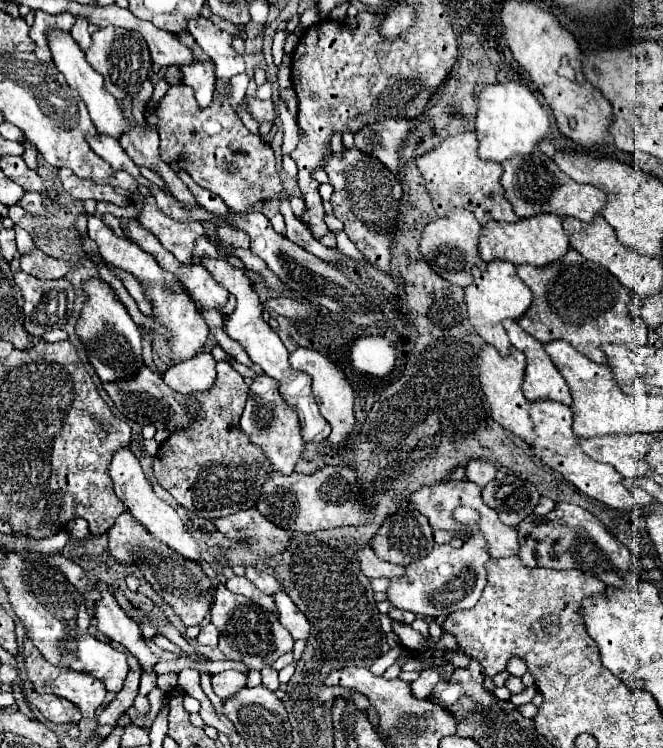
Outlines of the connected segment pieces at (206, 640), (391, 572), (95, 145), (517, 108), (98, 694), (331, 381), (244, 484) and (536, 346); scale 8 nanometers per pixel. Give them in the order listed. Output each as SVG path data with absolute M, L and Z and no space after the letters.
M206 624L202 630L200 630L200 634L198 634L198 642L200 644L206 644L206 646L216 646L218 644L218 636L220 636L220 632L216 632L216 626L214 624Z
M366 546L364 550L358 552L358 562L360 562L362 572L368 578L380 578L380 576L384 576L384 578L400 578L406 572L404 566L396 566L396 564L380 560L370 546Z
M96 134L96 136L94 136L94 138L90 138L88 142L90 142L92 150L94 150L98 156L102 156L102 158L104 158L104 160L114 168L114 170L126 170L126 172L130 172L130 174L132 174L140 184L150 186L150 188L152 188L152 192L156 190L156 186L152 186L146 178L142 178L142 176L140 176L138 166L128 158L128 154L122 150L122 146L118 144L118 140L116 140L116 138Z
M518 82L494 84L486 86L478 96L476 134L480 142L480 158L502 164L512 156L530 156L534 148L548 138L550 116L526 86Z
M28 636L24 638L24 646L22 646L22 658L24 658L24 666L26 666L26 676L32 682L34 690L40 694L56 694L60 698L70 700L72 704L76 704L82 710L82 716L94 716L96 708L104 702L107 690L100 680L96 680L94 676L88 676L86 672L72 672L72 668L64 668L60 664L48 664L48 660L44 660L44 656L40 656L40 652L34 648L32 640L28 640Z
M298 346L294 352L290 352L290 366L312 376L312 380L314 380L312 390L316 392L320 412L332 426L332 434L328 436L328 440L334 444L334 448L342 448L346 436L350 434L350 430L354 426L354 414L352 414L354 392L352 392L350 384L346 382L344 374L326 356L322 356L320 352L316 352L312 348L306 348L306 346Z
M232 356L216 364L216 382L206 392L196 392L200 402L200 416L190 430L174 432L154 456L154 476L158 484L168 490L178 504L194 510L206 520L232 514L256 504L264 476L272 468L264 452L250 444L240 430L240 416L248 398L244 378L232 368Z
M504 320L504 328L512 346L522 350L528 360L526 376L524 376L524 396L530 402L536 400L556 400L566 406L572 406L572 394L566 380L560 376L558 368L552 364L550 356L544 350L544 344L524 332L518 322Z

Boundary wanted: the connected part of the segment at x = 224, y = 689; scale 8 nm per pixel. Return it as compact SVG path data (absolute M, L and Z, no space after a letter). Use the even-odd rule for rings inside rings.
M226 670L226 672L214 674L212 688L222 700L232 698L232 694L240 692L240 688L246 688L246 674L238 670Z

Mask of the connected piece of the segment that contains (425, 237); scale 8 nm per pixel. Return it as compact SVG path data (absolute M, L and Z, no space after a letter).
M454 210L448 218L436 218L426 224L420 240L420 254L430 262L436 274L440 274L450 284L466 288L472 284L472 266L478 266L480 270L486 268L484 260L478 256L478 242L480 242L482 226L478 220L464 210Z

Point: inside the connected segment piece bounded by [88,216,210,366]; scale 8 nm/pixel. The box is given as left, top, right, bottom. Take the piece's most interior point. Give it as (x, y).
(188, 333)

